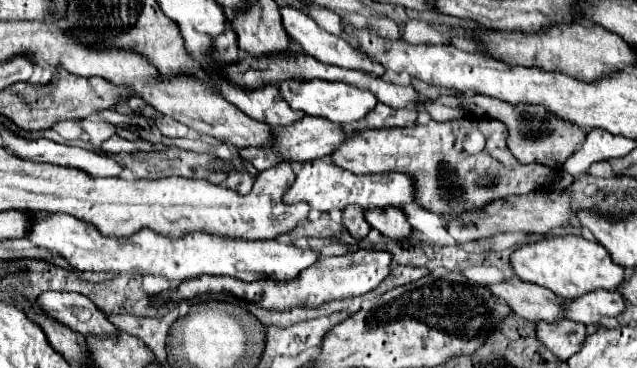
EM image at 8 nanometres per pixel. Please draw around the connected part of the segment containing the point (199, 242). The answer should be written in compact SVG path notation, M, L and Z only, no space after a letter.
M38 213L34 217L34 225L30 225L30 233L26 233L36 247L56 251L62 255L68 265L76 271L92 271L92 273L140 273L140 275L158 275L170 281L180 281L188 277L200 275L228 275L240 281L258 281L258 279L274 279L274 281L290 281L302 269L314 265L318 255L310 249L302 251L290 243L268 241L246 241L234 237L220 237L210 233L190 233L184 237L166 237L158 235L150 229L142 229L130 237L114 239L104 237L94 229L94 225L82 223L70 215L58 217L52 213Z

